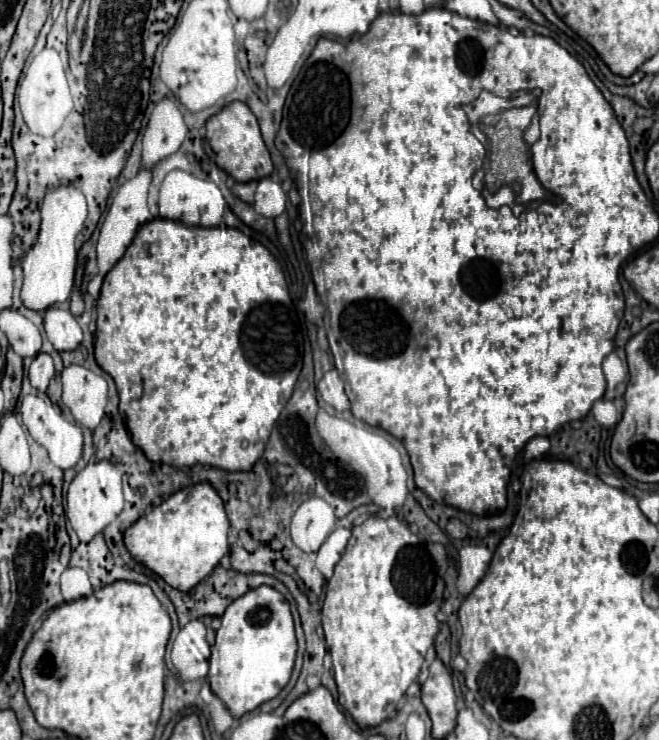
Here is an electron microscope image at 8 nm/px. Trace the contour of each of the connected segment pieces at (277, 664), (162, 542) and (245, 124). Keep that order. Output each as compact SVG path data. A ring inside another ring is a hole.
M270 586L246 592L246 596L234 600L222 614L222 626L216 632L216 644L210 656L208 682L212 692L226 704L234 718L240 718L278 696L288 684L296 648L294 622L286 598Z
M200 482L180 488L150 514L138 518L124 532L124 544L136 562L156 572L172 588L188 592L206 578L228 552L229 528L222 498L210 482Z
M232 102L224 106L218 114L210 116L206 122L206 140L216 154L216 164L224 172L234 176L238 182L250 182L250 180L260 180L264 176L270 176L272 172L270 152L264 146L256 116L244 102Z

